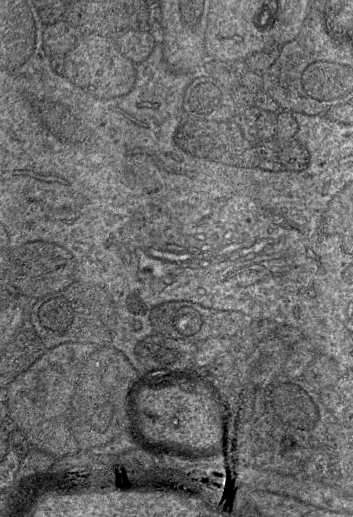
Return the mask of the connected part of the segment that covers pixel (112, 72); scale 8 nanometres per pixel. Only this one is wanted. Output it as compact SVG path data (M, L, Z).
M81 33L77 44L64 56L64 73L71 82L99 98L129 93L135 83L135 64L119 50L115 40L96 33Z

